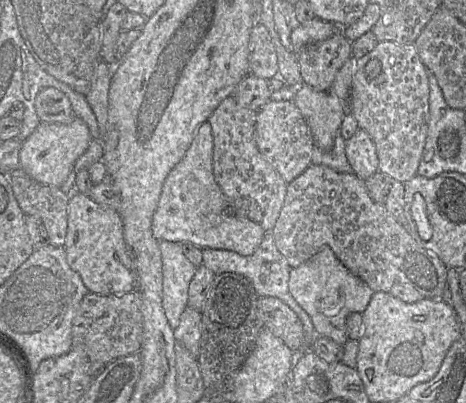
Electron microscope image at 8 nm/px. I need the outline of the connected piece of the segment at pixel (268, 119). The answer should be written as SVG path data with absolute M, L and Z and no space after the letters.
M271 99L257 111L255 140L260 153L286 183L294 180L312 164L314 139L306 120L293 101Z

